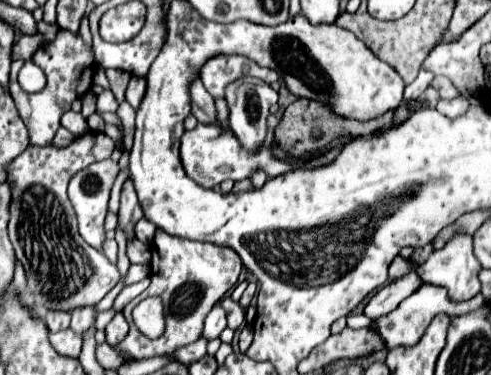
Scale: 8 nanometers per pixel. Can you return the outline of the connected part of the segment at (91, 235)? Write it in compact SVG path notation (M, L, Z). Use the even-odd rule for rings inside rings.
M113 159L107 161L97 161L93 165L89 165L87 169L81 169L75 177L71 177L69 181L69 201L75 209L77 215L77 223L79 223L79 233L81 237L93 245L95 249L101 249L101 243L105 241L105 229L103 229L103 221L107 215L107 203L109 203L109 193L111 187L115 183L115 177L119 173L119 163Z

